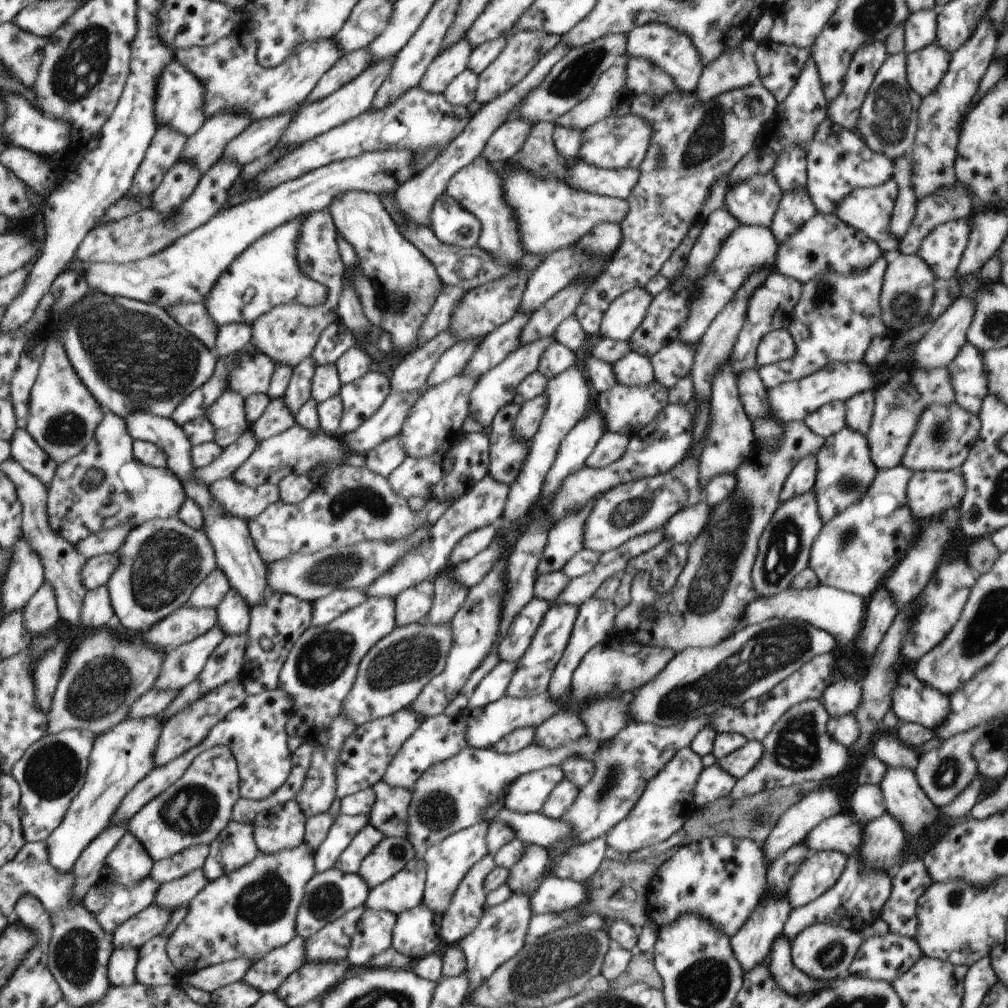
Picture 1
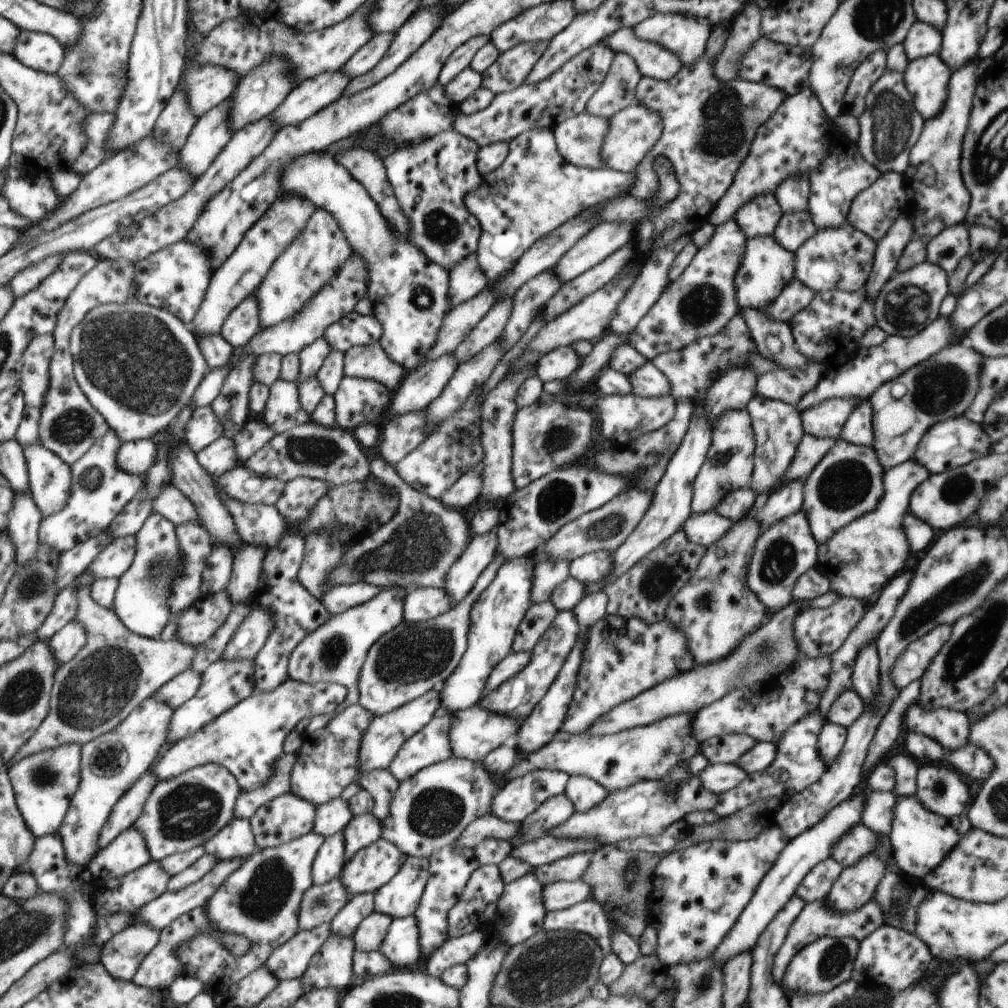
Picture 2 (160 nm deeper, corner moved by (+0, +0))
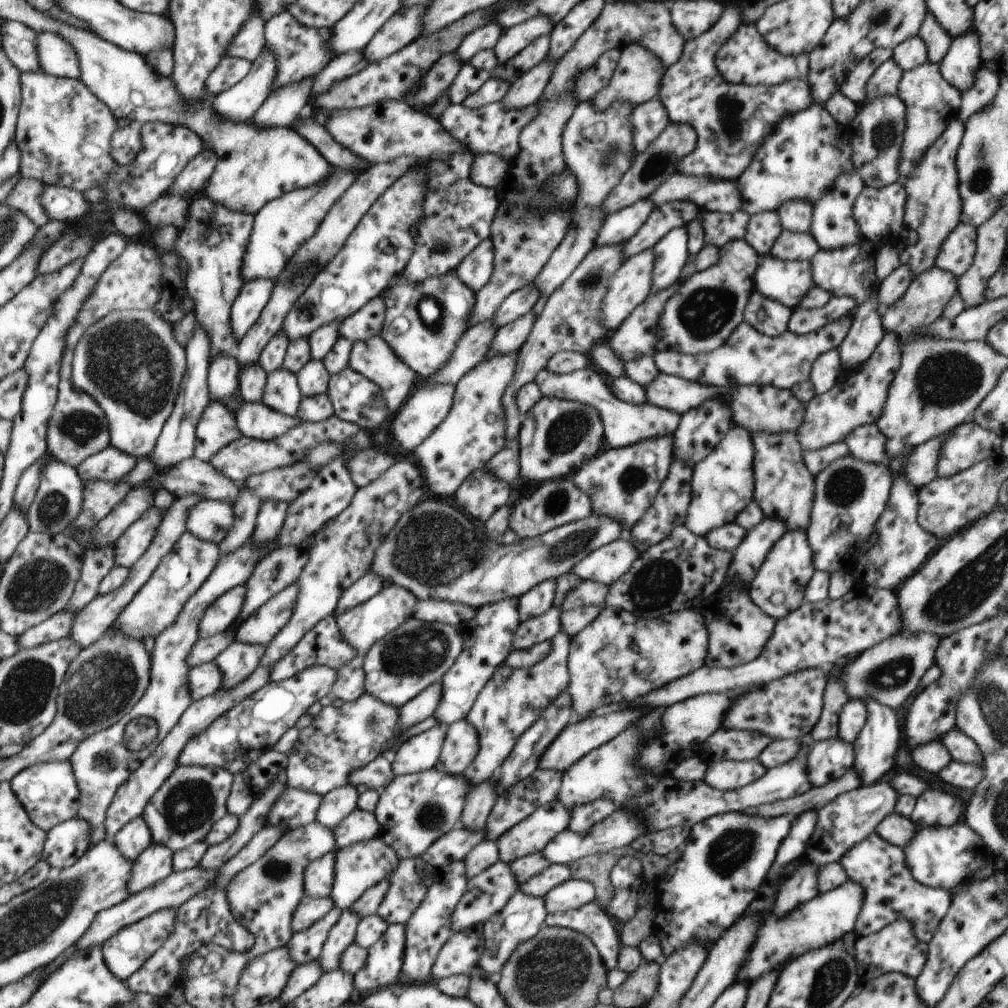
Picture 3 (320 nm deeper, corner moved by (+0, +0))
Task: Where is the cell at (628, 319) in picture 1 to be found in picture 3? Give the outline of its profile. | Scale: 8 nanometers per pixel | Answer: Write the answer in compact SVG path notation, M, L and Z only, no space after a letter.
M686 226L672 229L655 244L656 260L651 293L664 290L680 280L681 270L690 259L688 241Z

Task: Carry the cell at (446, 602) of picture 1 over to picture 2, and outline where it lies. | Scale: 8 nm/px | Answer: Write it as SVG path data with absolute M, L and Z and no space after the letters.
M495 526L484 534L473 536L460 558L452 562L445 576L444 590L450 595L453 607L472 590L482 571L497 554L498 545Z

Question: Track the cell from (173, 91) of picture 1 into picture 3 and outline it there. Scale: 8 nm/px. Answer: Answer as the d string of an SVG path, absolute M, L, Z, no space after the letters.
M226 56L221 62L224 64L220 64L220 68L212 72L212 80L208 80L208 92L212 94L232 88L250 72L250 62L245 58Z

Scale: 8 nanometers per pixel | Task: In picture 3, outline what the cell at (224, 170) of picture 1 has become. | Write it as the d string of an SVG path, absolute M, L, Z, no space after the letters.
M306 77L300 82L274 90L272 96L268 96L268 100L256 112L254 122L264 128L290 126L290 122L298 116L298 112L301 112L304 106L308 106L306 100L309 100L312 87L313 77Z

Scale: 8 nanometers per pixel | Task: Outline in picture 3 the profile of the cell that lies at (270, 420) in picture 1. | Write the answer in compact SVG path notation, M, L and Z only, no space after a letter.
M283 366L267 373L264 392L261 401L282 414L296 417L299 404L303 399L297 374Z

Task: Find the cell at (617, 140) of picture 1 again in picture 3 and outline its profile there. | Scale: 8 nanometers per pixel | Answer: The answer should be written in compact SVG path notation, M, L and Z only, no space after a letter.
M660 98L643 102L633 108L631 114L635 154L641 153L661 135L670 123L669 114Z

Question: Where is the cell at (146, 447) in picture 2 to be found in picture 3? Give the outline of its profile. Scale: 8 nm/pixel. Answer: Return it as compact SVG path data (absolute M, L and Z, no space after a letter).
M110 445L103 451L98 451L95 455L84 460L82 466L78 466L75 469L81 478L83 483L90 481L106 481L116 482L122 480L124 475L127 475L130 470L135 467L137 458L118 450L116 447Z

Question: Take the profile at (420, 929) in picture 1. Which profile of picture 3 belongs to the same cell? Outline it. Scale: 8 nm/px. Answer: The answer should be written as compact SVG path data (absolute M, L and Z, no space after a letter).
M388 925L386 932L370 947L365 965L353 976L353 985L364 994L396 984L405 945L405 925Z

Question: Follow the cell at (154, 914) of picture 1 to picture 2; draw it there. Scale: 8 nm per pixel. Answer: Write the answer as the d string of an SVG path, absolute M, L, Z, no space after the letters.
M238 857L235 859L224 859L218 861L216 866L208 874L201 878L198 882L187 886L186 888L177 890L177 891L166 891L164 894L161 894L158 898L155 898L153 901L150 901L148 904L139 908L136 916L135 922L138 921L150 923L153 927L162 930L167 926L170 926L176 918L182 916L184 913L194 914L198 911L201 911L205 908L208 899L216 894L216 891L221 887L221 884L224 884L224 881L235 871L238 870L242 863L245 861L245 858Z

